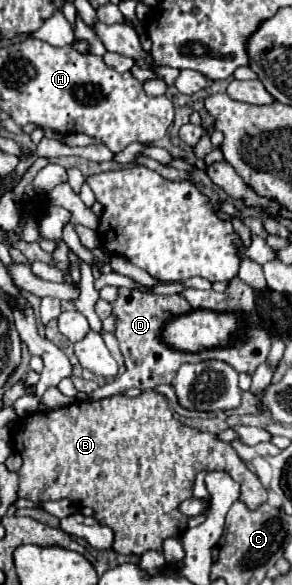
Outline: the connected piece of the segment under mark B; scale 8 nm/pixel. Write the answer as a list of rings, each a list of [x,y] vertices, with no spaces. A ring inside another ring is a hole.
[[[146,390],[136,398],[110,396],[104,400],[82,400],[60,410],[36,412],[24,420],[24,430],[18,430],[18,454],[22,456],[22,468],[18,472],[20,486],[18,496],[28,500],[62,500],[68,498],[76,506],[90,506],[94,518],[114,530],[112,550],[118,554],[144,554],[148,550],[162,550],[162,538],[180,536],[186,530],[188,518],[178,510],[178,504],[192,496],[192,484],[200,470],[226,470],[236,482],[240,482],[240,500],[252,510],[266,502],[266,488],[260,484],[234,448],[220,442],[210,432],[194,430],[176,420],[162,394]],[[122,426],[146,426],[150,430],[136,430],[146,434],[128,434],[122,440]]]

